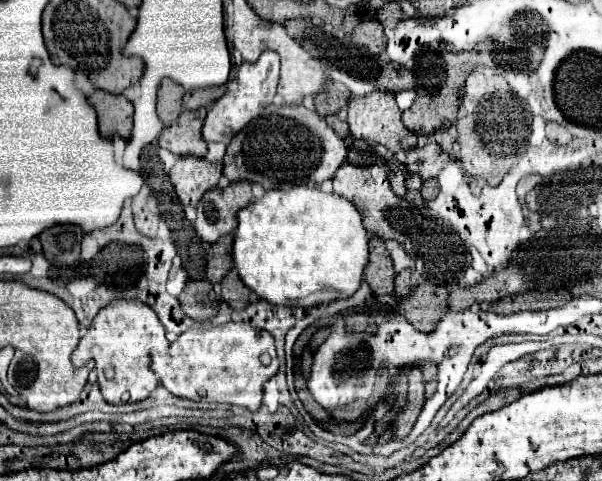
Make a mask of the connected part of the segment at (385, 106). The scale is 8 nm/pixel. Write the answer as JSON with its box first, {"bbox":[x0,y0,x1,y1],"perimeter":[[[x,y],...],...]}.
{"bbox":[348,91,418,153],"perimeter":[[[374,91],[366,97],[358,97],[358,99],[350,99],[348,103],[348,125],[350,125],[350,133],[356,137],[356,139],[364,139],[368,141],[370,145],[382,145],[386,147],[388,151],[392,153],[398,153],[398,151],[410,151],[418,145],[418,137],[414,133],[410,133],[402,121],[402,111],[398,109],[396,101],[394,101],[394,93],[386,91]]]}

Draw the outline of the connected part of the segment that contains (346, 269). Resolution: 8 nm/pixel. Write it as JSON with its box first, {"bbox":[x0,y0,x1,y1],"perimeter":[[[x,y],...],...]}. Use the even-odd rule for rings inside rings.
{"bbox":[232,185,370,309],"perimeter":[[[294,185],[288,189],[270,189],[260,201],[238,213],[232,257],[240,279],[260,299],[274,305],[310,309],[336,299],[348,299],[358,291],[364,279],[364,267],[368,265],[368,241],[370,237],[360,213],[350,201],[336,197],[336,193],[324,193],[314,185]]]}

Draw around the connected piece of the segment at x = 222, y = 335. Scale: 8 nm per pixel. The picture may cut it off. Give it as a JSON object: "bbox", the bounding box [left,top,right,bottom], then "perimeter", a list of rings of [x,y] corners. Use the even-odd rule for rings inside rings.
{"bbox":[158,323,278,411],"perimeter":[[[226,323],[208,331],[190,329],[170,345],[170,357],[174,359],[174,369],[158,377],[172,395],[192,401],[240,405],[250,411],[262,405],[262,385],[278,371],[274,337],[240,323]]]}

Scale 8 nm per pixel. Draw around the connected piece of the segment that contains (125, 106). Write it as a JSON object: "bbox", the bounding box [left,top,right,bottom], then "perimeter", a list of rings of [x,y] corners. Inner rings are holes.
{"bbox":[88,91,132,141],"perimeter":[[[96,91],[88,97],[90,105],[98,113],[98,129],[102,137],[122,137],[124,141],[130,139],[132,133],[132,103],[122,95],[112,95],[104,91]]]}

